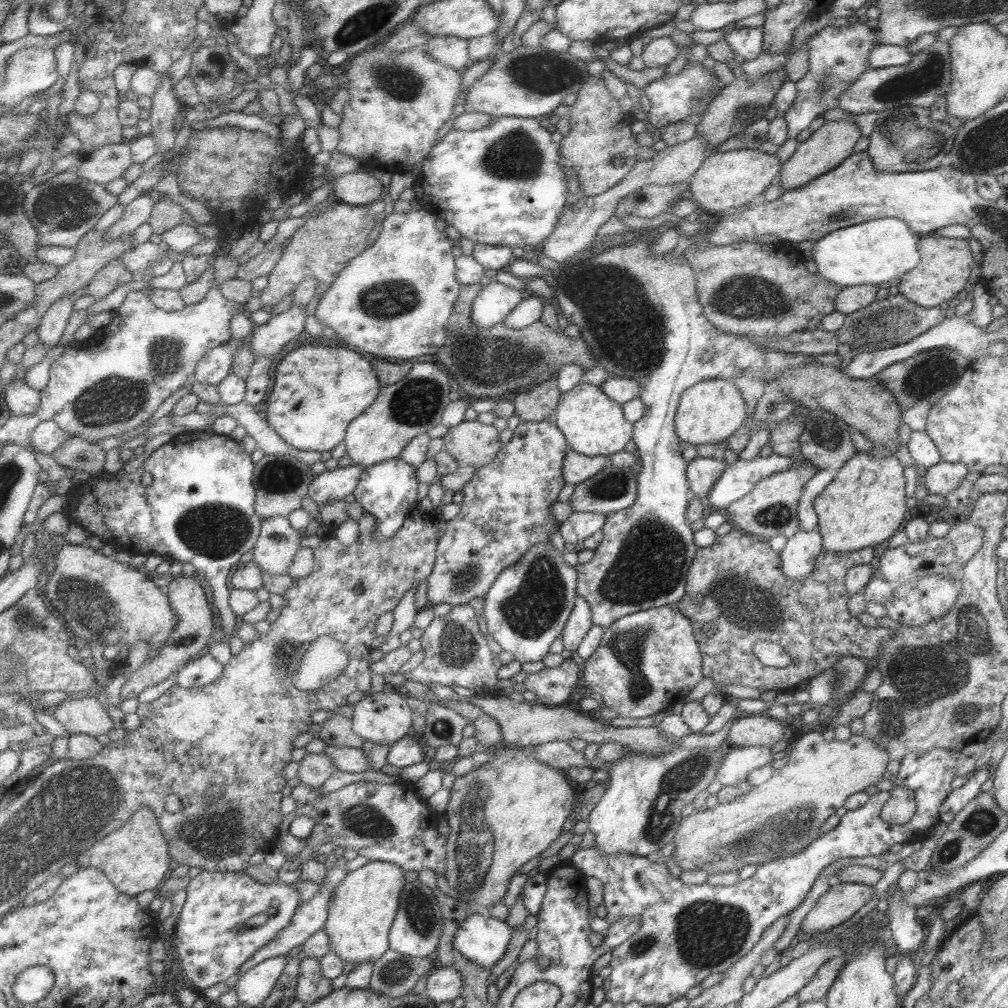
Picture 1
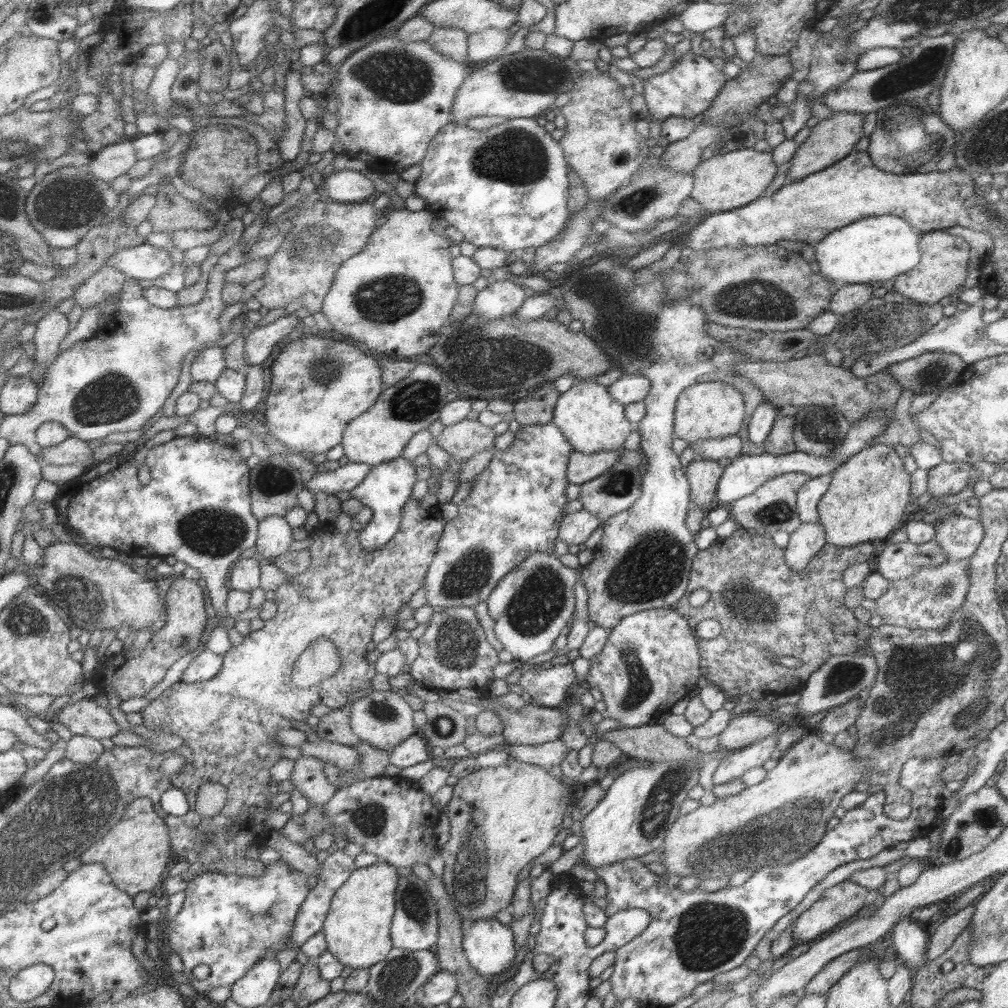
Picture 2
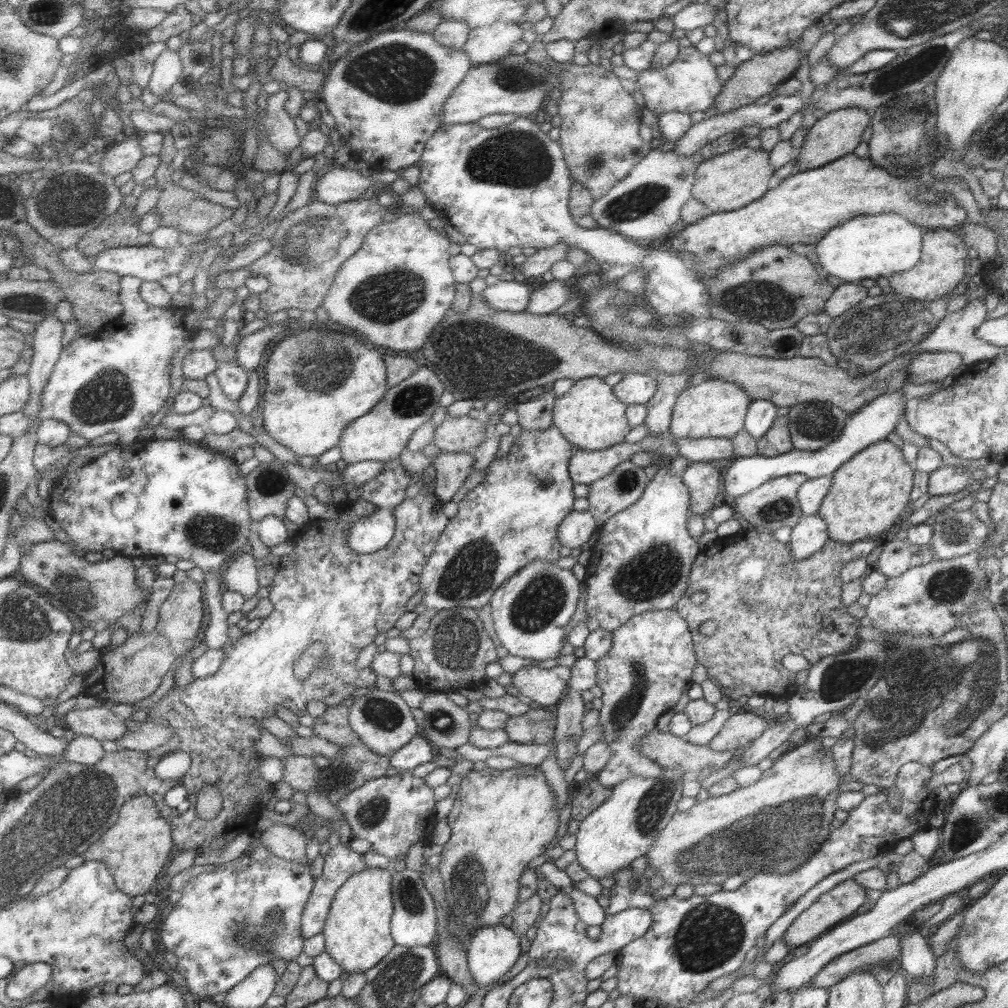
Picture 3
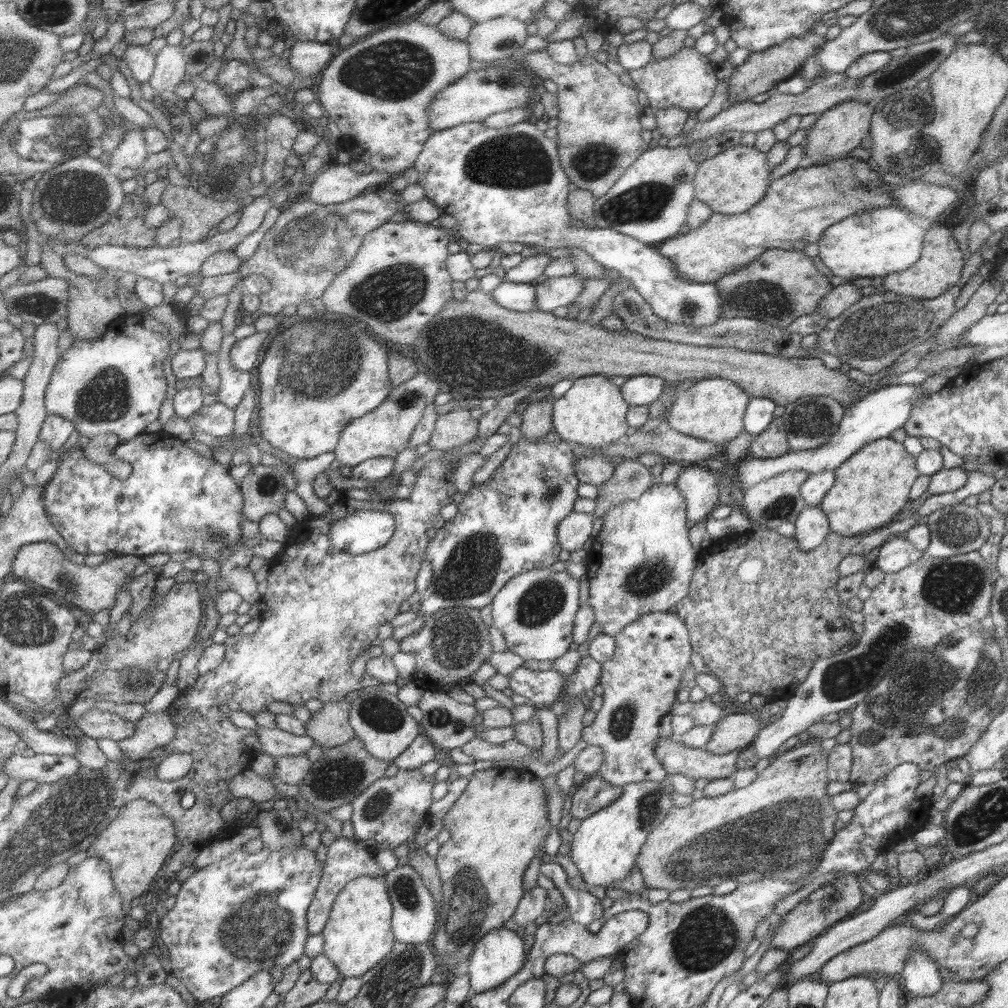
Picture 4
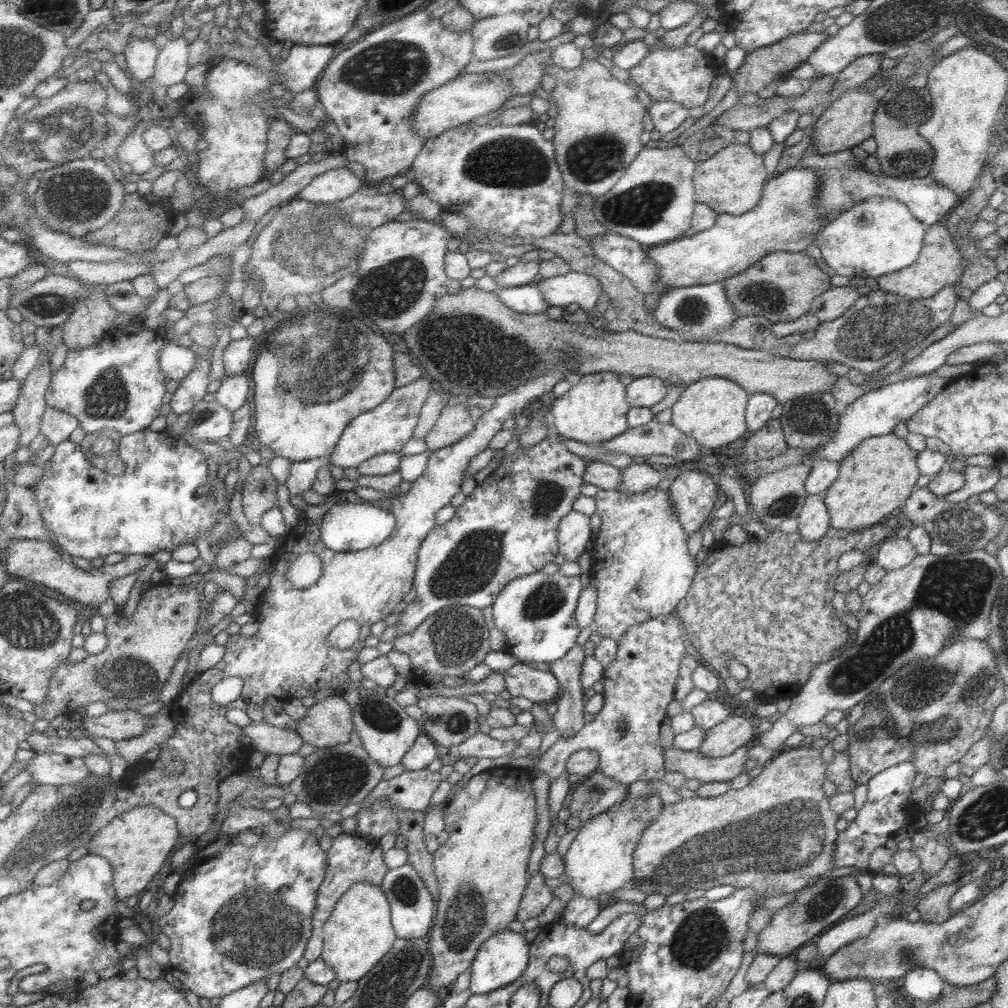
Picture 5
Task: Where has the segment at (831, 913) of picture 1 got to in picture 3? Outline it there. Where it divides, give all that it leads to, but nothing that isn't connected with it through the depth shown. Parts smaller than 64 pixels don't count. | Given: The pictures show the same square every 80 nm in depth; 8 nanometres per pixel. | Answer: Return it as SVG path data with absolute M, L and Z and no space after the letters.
M847 879L830 888L821 896L818 896L813 901L813 904L810 904L797 918L793 919L793 922L785 930L781 939L788 946L801 946L805 942L811 942L817 936L825 933L839 922L844 921L848 916L851 916L867 899L867 890L853 881L853 879Z

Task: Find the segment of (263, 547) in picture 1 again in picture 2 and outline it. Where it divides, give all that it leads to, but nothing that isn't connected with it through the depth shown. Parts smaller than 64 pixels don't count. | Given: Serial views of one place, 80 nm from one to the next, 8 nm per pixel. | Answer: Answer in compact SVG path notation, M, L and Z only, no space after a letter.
M271 515L260 520L255 544L256 554L263 558L259 562L271 563L271 558L284 556L291 540L291 525L282 516Z

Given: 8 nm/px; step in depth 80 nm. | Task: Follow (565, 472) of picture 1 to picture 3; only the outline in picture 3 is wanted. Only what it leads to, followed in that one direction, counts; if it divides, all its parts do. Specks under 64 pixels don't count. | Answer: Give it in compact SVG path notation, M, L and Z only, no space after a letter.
M621 442L601 450L581 450L572 453L568 460L569 478L577 484L589 484L602 476L609 474L611 469L623 461L629 460L634 452L644 450L640 442Z

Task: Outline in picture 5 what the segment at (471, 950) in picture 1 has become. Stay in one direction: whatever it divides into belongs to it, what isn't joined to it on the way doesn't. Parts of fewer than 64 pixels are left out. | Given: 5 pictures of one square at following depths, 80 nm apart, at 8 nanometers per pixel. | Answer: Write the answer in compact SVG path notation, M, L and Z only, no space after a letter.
M505 929L492 934L480 944L469 965L469 992L471 994L485 994L512 983L525 970L528 958L528 943L523 938L523 933L515 933Z

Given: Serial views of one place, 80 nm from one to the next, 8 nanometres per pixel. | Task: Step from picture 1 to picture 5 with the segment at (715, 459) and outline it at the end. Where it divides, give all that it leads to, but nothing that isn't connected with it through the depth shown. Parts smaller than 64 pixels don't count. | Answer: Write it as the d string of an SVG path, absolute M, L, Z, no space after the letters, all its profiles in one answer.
M691 465L683 466L667 488L685 536L690 536L710 518L718 486L714 477Z

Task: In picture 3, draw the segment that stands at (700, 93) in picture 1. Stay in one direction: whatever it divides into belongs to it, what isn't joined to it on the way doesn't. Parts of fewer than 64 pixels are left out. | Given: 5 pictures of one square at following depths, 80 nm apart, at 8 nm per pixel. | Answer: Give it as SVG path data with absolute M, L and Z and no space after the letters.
M687 46L680 48L675 60L663 68L651 70L650 67L637 72L637 88L644 98L644 106L653 114L665 112L704 112L713 106L724 81L717 78L715 66L707 59L707 49Z

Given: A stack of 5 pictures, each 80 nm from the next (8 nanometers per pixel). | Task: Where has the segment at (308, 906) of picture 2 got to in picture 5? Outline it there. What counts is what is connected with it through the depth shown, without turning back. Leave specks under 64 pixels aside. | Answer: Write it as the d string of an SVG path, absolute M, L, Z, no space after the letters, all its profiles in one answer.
M340 833L332 838L330 848L326 851L326 870L323 881L319 885L310 921L314 933L319 932L322 924L329 918L334 904L343 892L353 883L371 883L380 886L384 875L388 872L382 859L381 848L377 841L363 838L359 834Z

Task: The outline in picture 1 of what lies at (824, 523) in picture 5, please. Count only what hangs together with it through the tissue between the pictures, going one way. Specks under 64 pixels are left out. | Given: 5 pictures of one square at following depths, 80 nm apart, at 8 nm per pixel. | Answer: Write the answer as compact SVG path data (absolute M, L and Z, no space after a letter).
M819 530L798 531L786 540L786 545L779 551L781 572L791 580L803 580L813 569L816 556L822 551L822 538Z

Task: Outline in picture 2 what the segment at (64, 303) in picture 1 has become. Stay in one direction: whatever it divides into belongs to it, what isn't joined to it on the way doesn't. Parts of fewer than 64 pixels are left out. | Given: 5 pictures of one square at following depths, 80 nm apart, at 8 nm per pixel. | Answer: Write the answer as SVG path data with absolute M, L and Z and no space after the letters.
M54 309L46 314L45 318L38 322L34 343L37 347L35 364L37 367L46 366L44 374L59 356L59 346L63 338L69 334L71 322L67 314Z

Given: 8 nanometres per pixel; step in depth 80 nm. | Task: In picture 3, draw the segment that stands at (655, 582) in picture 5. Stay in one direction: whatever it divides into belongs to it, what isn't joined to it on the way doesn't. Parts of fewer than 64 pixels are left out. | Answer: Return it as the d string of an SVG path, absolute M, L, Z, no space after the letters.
M656 450L653 454L659 461L656 464L655 474L647 481L641 496L599 526L599 536L589 547L591 554L584 568L583 578L586 587L584 611L589 619L597 620L599 627L606 631L613 632L630 616L640 612L673 608L674 604L684 596L691 564L698 552L701 552L696 539L687 531L687 519L691 513L687 487L679 475L672 475L668 469L673 458L660 455Z

